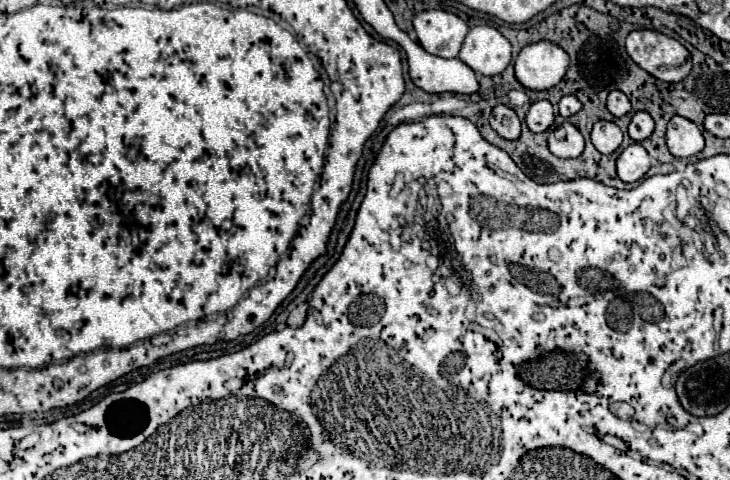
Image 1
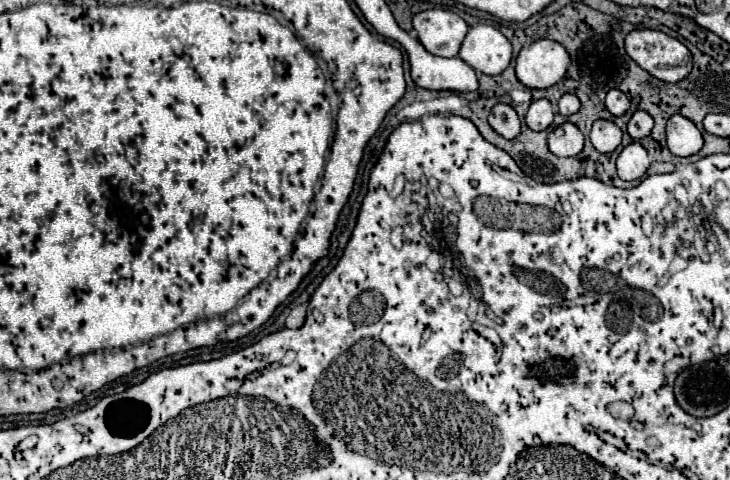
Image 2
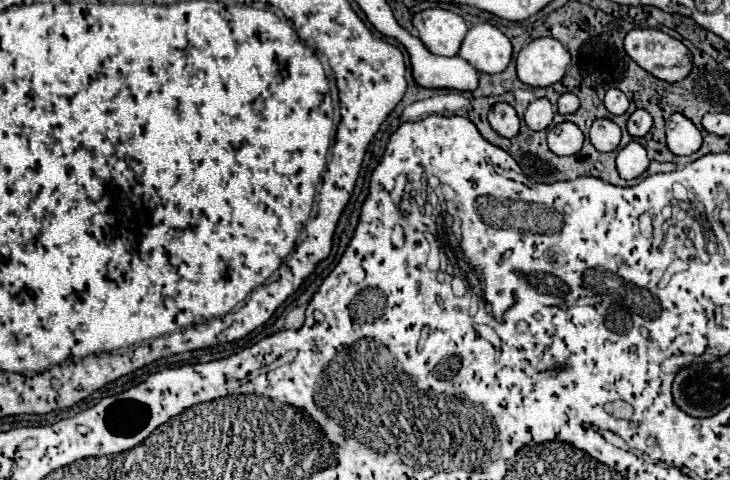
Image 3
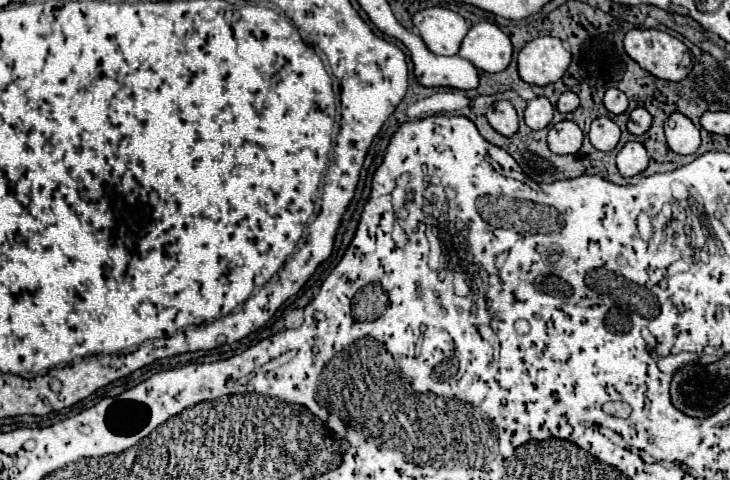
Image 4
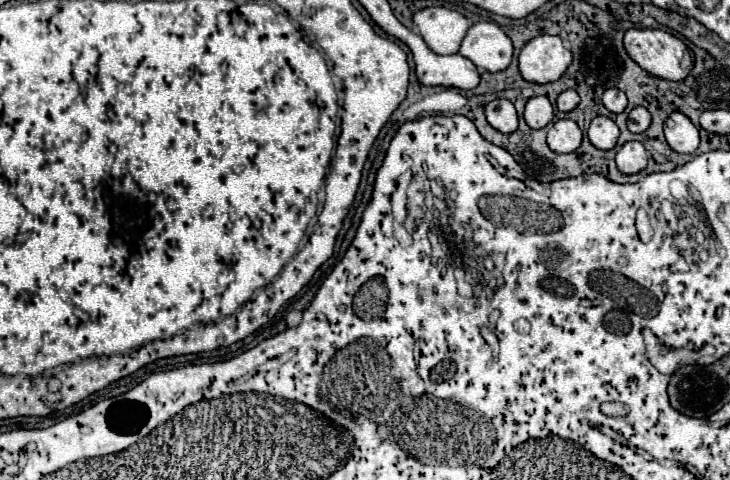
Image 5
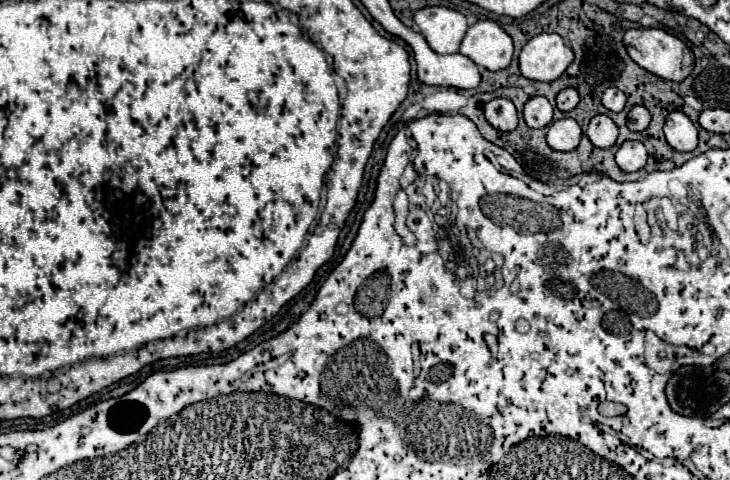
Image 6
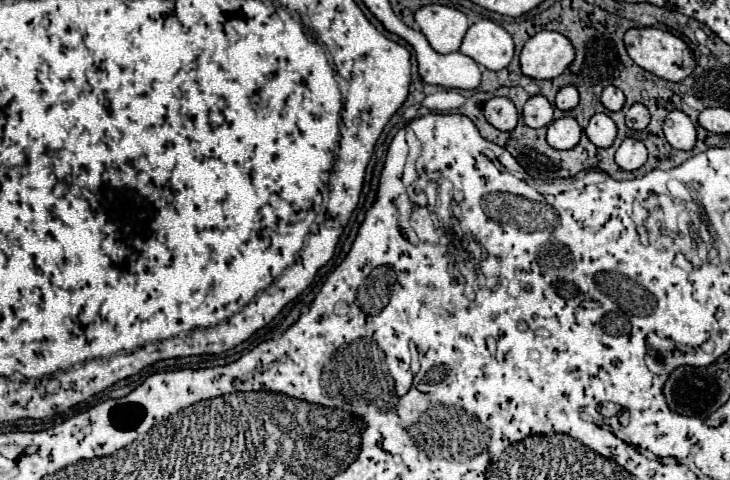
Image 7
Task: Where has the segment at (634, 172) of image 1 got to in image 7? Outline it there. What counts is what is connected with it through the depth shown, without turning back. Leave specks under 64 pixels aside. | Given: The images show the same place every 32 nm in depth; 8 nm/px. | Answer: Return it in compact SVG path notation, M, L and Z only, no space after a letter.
M626 138L620 144L618 152L616 152L616 164L620 168L628 170L628 172L642 168L646 164L646 148L644 148L644 144L640 140Z

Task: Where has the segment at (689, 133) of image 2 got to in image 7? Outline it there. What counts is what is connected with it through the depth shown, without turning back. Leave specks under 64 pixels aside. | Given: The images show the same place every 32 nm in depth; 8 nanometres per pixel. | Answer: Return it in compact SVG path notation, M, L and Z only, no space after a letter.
M672 110L666 116L664 136L676 150L692 150L696 146L696 128L680 110Z

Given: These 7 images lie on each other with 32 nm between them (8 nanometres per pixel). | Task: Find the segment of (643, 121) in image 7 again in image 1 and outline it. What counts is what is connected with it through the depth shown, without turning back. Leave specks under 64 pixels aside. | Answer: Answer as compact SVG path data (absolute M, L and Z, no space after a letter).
M636 112L632 116L632 122L628 126L628 134L634 142L642 142L648 136L652 136L652 128L654 128L654 120L648 112Z

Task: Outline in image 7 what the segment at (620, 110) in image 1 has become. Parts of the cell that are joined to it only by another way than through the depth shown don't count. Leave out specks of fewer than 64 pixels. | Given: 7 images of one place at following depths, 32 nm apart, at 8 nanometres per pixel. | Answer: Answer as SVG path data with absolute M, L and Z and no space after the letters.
M608 86L608 88L604 88L604 92L602 92L602 104L604 104L608 110L612 110L612 112L622 110L624 100L626 100L624 94L622 94L616 86Z

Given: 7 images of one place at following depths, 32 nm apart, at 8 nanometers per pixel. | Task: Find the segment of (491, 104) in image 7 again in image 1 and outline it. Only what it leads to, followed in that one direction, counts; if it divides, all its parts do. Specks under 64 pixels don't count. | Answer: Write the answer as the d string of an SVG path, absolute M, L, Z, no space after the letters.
M496 106L490 116L490 126L494 132L498 132L506 140L518 140L520 136L520 120L516 112L508 106Z

